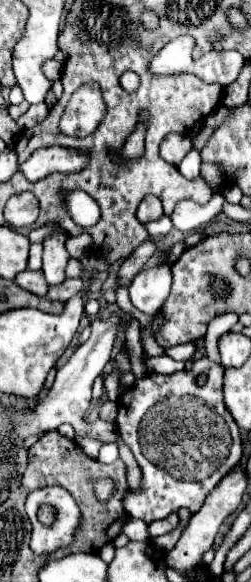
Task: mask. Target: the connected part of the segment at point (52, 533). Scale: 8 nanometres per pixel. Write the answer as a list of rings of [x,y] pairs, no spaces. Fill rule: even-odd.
[[[49,486],[33,490],[25,500],[25,510],[31,520],[31,550],[35,554],[49,554],[57,548],[71,544],[73,532],[79,524],[79,506],[71,494],[61,486]],[[41,504],[51,504],[57,508],[57,520],[53,526],[43,526],[37,520],[37,508]]]

